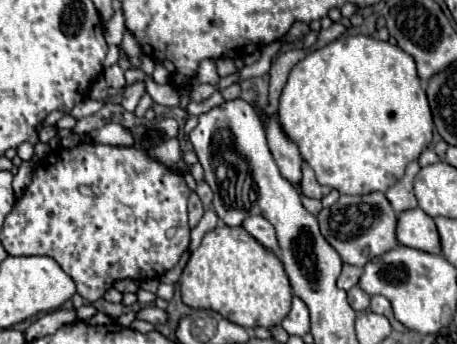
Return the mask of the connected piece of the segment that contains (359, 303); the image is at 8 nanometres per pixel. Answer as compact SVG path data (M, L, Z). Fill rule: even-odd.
M354 286L348 290L348 302L356 312L362 312L370 306L370 296L360 286Z

